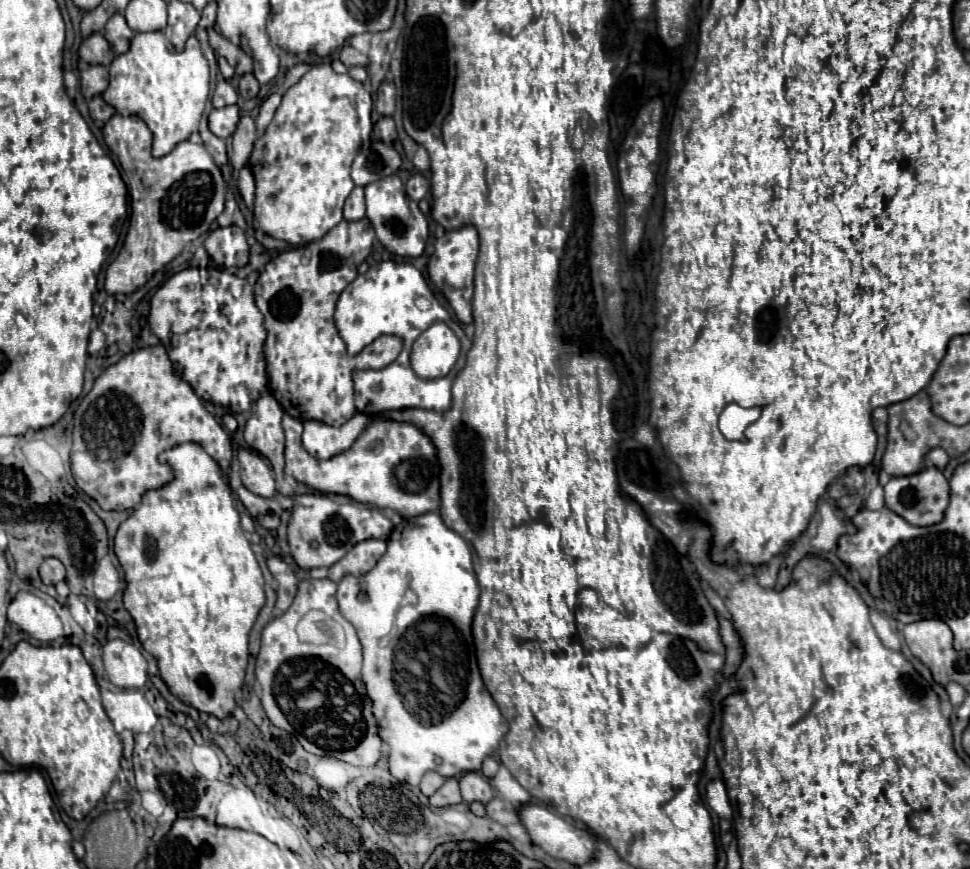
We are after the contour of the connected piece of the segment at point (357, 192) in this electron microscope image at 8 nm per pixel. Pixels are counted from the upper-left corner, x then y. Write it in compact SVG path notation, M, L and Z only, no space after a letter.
M356 186L350 192L350 196L348 196L346 204L344 204L344 218L346 220L360 220L360 218L364 218L364 214L366 214L364 188L362 186Z

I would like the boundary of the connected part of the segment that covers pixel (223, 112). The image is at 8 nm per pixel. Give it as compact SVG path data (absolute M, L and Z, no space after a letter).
M226 106L226 108L210 112L208 126L218 138L228 138L228 136L234 134L234 130L238 126L238 120L240 120L238 106Z

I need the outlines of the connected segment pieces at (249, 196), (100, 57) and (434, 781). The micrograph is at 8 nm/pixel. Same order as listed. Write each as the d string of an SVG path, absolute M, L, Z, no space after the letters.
M244 166L238 172L238 188L240 188L240 194L242 194L244 202L246 202L246 206L252 208L252 204L254 204L254 176L252 176L248 166Z
M94 34L88 36L80 50L78 50L80 58L88 64L100 64L100 66L110 66L110 62L116 58L116 54L110 50L110 44L106 42L106 38L102 34Z
M426 772L424 778L422 778L422 782L420 782L420 790L422 790L422 794L432 796L444 782L446 782L446 778L440 776L438 772Z

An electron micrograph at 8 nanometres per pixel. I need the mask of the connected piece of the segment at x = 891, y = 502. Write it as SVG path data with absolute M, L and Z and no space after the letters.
M930 466L914 476L890 478L890 482L884 486L884 498L886 508L902 516L912 526L934 526L944 518L944 510L950 504L950 486L944 474L938 468Z

